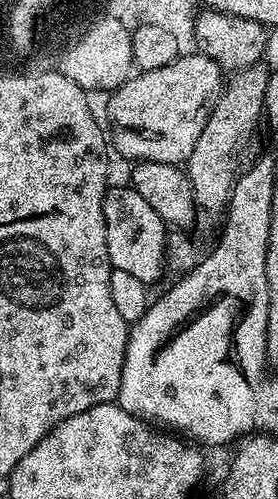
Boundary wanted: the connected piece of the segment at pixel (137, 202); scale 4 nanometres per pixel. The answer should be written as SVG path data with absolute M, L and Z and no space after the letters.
M123 183L107 188L104 195L104 223L106 224L106 246L111 266L127 275L140 279L147 287L167 272L166 239L168 225L152 211L151 205L129 184Z

